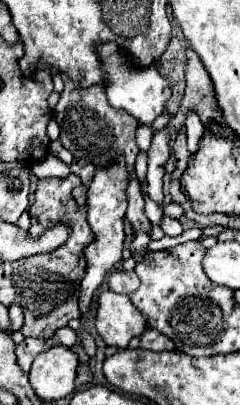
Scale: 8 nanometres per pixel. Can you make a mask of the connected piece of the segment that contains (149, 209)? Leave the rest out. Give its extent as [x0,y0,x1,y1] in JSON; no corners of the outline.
[141,183,163,225]

